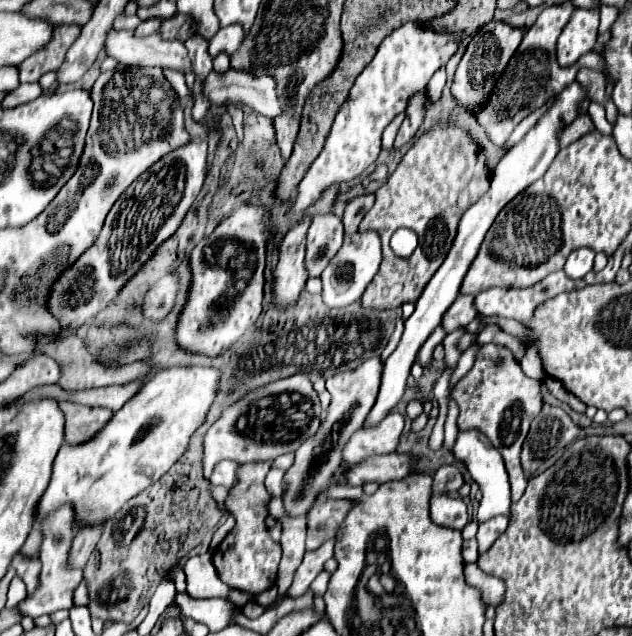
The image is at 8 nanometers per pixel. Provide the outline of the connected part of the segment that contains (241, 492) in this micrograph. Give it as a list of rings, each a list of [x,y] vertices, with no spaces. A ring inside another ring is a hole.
[[[258,461],[246,463],[238,467],[238,485],[228,491],[226,509],[236,517],[236,527],[226,535],[226,539],[214,551],[214,567],[218,577],[230,585],[230,589],[240,589],[246,593],[262,593],[276,583],[278,563],[282,557],[282,547],[270,539],[266,517],[268,517],[268,503],[270,493],[264,489],[264,477],[272,461]]]

